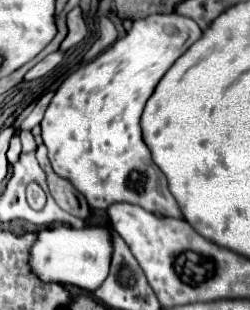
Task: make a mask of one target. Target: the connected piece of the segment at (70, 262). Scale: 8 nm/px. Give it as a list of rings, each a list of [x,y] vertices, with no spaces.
[[[59,224],[53,228],[39,230],[37,242],[31,248],[31,270],[41,280],[73,284],[83,290],[95,292],[107,278],[111,254],[113,254],[113,238],[107,226],[71,228],[71,226]]]

